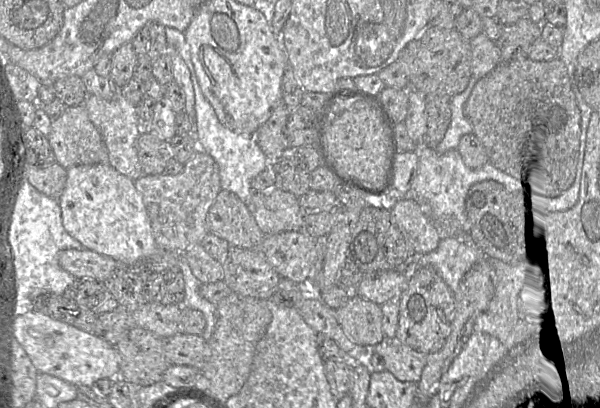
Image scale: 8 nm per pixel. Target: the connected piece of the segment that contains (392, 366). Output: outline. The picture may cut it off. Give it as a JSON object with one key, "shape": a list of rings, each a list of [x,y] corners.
{"shape":[[[385,336],[373,351],[384,359],[386,370],[403,382],[418,383],[429,357],[405,345],[396,337]]]}

